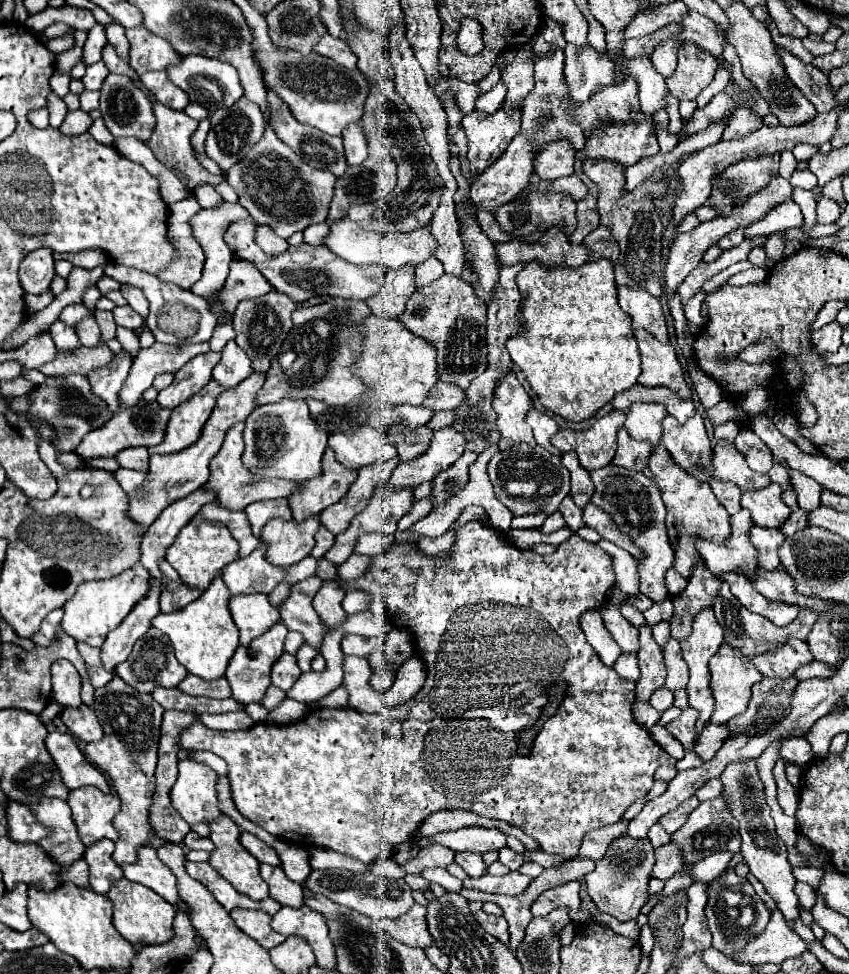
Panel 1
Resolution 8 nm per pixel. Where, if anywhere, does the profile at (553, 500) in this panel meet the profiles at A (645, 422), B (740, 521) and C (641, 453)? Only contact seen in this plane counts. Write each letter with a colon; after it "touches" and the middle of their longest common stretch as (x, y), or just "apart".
A: apart
B: apart
C: apart

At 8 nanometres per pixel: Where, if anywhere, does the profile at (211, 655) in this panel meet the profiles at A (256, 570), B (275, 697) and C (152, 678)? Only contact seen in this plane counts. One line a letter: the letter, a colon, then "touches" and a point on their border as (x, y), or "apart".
A: touches (226, 584)
B: apart
C: touches (172, 647)

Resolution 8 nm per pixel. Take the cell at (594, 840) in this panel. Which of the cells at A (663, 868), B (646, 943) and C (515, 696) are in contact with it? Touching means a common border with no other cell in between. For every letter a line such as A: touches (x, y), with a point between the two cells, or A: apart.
A: apart
B: apart
C: touches (595, 829)

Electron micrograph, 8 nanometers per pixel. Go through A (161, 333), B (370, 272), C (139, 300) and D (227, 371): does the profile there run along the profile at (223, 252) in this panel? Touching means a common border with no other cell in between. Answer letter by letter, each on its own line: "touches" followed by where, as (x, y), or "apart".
A: touches (198, 294)
B: touches (226, 230)
C: apart
D: apart

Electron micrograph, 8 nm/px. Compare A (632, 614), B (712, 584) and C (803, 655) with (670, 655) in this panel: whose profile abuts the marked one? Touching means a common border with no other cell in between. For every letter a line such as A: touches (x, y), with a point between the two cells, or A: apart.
A: apart
B: touches (675, 639)
C: apart

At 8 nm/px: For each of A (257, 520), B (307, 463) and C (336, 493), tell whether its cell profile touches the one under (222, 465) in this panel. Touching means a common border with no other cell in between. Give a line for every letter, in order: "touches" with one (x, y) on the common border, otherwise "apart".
A: touches (264, 500)
B: touches (243, 452)
C: touches (297, 492)

